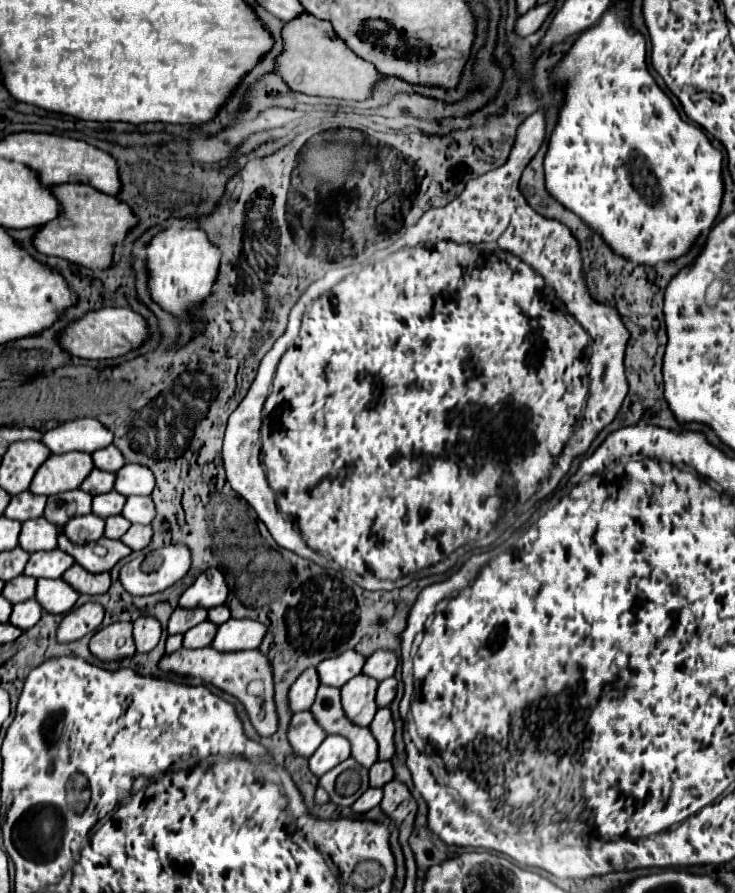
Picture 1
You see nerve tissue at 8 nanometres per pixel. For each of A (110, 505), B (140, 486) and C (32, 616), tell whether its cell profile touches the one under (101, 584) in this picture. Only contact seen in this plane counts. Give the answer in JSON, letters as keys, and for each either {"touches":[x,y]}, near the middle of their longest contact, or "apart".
{"A":"apart","B":"apart","C":"apart"}

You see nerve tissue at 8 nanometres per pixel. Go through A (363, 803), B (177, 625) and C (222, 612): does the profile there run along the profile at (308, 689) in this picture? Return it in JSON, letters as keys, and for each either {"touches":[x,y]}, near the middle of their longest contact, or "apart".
{"A":"apart","B":"apart","C":"apart"}

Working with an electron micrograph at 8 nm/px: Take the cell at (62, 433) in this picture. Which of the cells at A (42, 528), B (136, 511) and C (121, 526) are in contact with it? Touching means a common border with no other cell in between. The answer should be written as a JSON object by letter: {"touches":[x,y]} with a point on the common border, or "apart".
{"A":"apart","B":"apart","C":"apart"}

